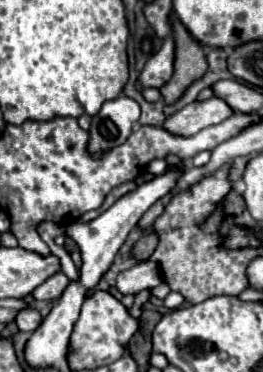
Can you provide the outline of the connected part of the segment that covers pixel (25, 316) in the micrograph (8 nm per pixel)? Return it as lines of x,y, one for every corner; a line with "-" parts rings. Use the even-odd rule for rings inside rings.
22,308
16,314
16,324
24,332
34,332
40,326
40,322
42,322
42,318
40,318
40,314
34,308

